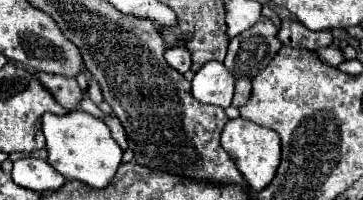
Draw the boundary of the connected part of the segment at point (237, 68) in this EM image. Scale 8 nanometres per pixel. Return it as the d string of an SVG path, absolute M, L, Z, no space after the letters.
M262 18L250 30L234 36L224 60L228 72L234 78L252 80L280 50L282 44L276 40L276 32L278 28L268 18Z

